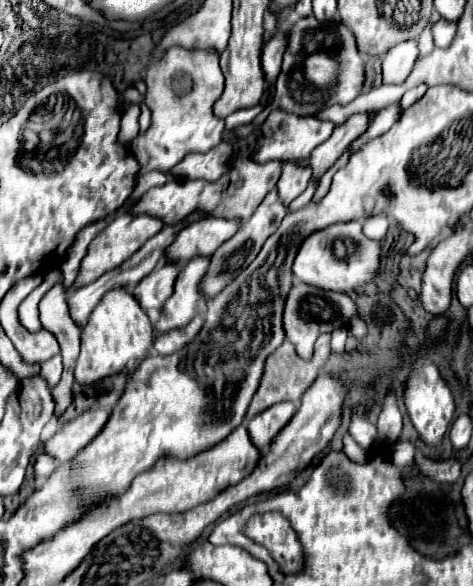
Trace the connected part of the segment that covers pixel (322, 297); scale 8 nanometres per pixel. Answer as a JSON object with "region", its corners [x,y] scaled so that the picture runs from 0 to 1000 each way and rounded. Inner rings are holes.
{"region":[[[622,481],[613,491],[613,502],[600,519],[600,539],[596,539],[596,560],[605,563],[605,580],[622,587],[626,604],[647,614],[647,604],[660,601],[664,584],[677,570],[702,567],[706,560],[723,560],[740,553],[740,543],[753,536],[748,512],[719,498],[698,498],[681,491],[664,491],[638,481]]]}

